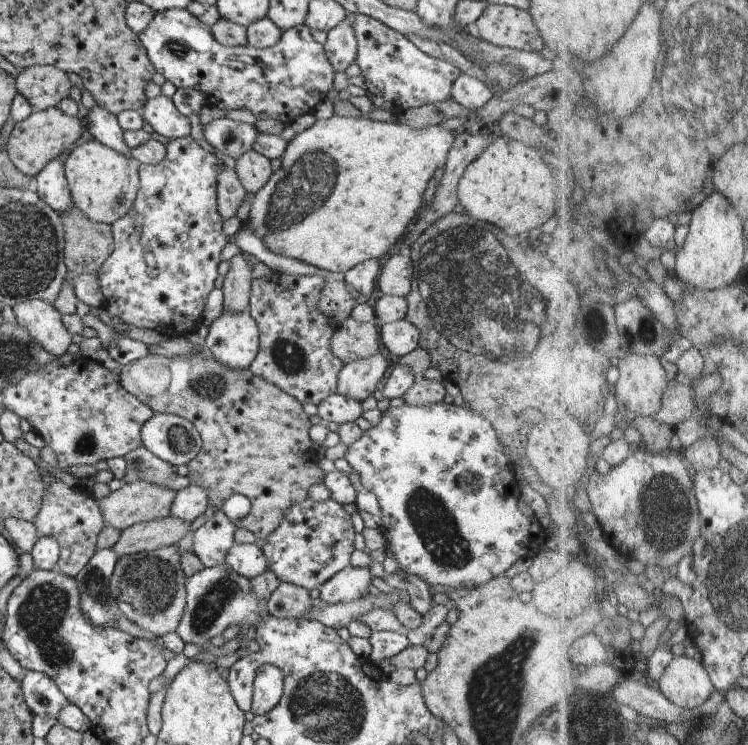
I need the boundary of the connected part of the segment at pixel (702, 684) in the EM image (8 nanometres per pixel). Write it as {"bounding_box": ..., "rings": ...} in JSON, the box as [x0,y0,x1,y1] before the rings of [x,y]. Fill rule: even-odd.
{"bounding_box":[659,654,718,709],"rings":[[[687,654],[669,664],[659,685],[668,698],[689,709],[702,706],[718,689],[704,661]]]}

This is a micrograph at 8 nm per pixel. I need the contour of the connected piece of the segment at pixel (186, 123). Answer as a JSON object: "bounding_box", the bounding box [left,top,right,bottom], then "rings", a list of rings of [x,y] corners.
{"bounding_box":[140,95,190,139],"rings":[[[159,95],[149,98],[140,110],[143,120],[166,138],[175,139],[190,134],[190,120],[186,118],[171,98]]]}

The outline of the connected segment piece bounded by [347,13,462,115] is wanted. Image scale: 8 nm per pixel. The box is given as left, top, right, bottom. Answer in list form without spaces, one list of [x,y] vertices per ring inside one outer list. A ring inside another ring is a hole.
[[[347,13],[347,19],[356,33],[355,63],[361,68],[361,75],[367,84],[366,95],[374,106],[397,115],[408,108],[420,108],[424,104],[436,104],[451,98],[453,82],[462,74],[454,64],[429,56],[406,35],[392,30],[375,18]]]

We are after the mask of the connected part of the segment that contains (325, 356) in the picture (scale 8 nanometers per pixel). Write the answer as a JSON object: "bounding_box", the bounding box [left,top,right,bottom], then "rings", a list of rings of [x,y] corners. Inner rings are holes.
{"bounding_box":[248,272,345,405],"rings":[[[280,272],[273,276],[268,275],[254,279],[251,282],[248,311],[259,328],[259,349],[249,369],[252,374],[260,375],[272,384],[279,386],[301,404],[311,402],[317,405],[327,396],[336,393],[338,375],[345,365],[331,351],[332,332],[339,324],[319,309],[320,295],[325,284],[324,277],[318,274],[285,275]]]}

